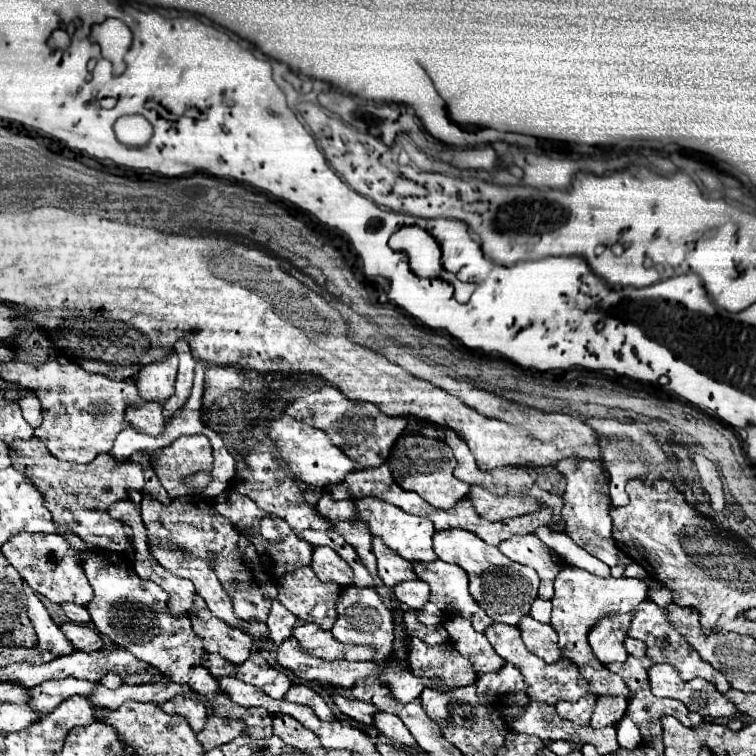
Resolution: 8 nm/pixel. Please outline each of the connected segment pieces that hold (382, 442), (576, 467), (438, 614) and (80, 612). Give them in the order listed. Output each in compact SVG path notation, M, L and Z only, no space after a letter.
M322 386L322 390L294 400L284 412L296 420L324 430L334 446L358 462L358 470L380 466L388 458L388 452L394 446L396 438L402 436L408 426L404 416L386 416L374 404L350 400L334 386Z
M566 458L556 464L556 470L568 478L564 492L562 518L566 520L566 534L586 552L596 556L608 566L618 564L618 548L612 538L612 520L610 520L610 498L608 498L608 476L598 466L598 460L586 458Z
M426 604L424 608L418 610L418 620L426 626L442 626L450 620L450 616L446 616L442 610L438 610L434 604Z
M62 604L66 616L76 622L76 624L90 624L90 614L84 606L76 606L76 604Z

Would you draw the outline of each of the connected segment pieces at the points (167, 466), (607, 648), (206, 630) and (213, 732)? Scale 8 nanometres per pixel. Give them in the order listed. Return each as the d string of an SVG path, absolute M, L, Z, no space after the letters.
M204 435L181 436L168 448L156 452L156 474L162 486L168 490L170 498L190 494L186 486L180 484L182 476L194 474L198 470L212 470L214 456L210 440Z
M632 612L626 614L606 614L596 626L590 630L588 640L594 648L594 654L602 664L624 662L628 652L624 648L624 640L628 638L628 628L632 624Z
M194 596L194 606L190 610L192 630L202 638L206 652L218 652L226 660L234 664L242 664L250 656L252 640L246 632L228 628L220 618L216 618L208 608L206 602Z
M216 714L208 716L206 726L198 732L198 742L202 742L204 750L222 746L230 740L234 740L240 734L246 734L248 728L244 724L244 720L240 718L222 718Z

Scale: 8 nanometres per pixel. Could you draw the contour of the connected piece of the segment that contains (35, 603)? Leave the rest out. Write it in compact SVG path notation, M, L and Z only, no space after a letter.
M24 584L24 594L26 594L26 610L28 610L28 618L34 624L36 636L38 636L38 648L40 650L50 650L50 652L58 652L60 656L70 654L74 648L70 648L70 640L66 640L62 636L62 630L52 622L50 614L46 612L44 604L40 602L38 594Z

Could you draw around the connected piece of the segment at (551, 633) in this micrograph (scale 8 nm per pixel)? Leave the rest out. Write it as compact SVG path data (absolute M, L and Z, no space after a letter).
M526 616L526 620L522 620L522 624L518 628L520 628L524 644L530 652L540 656L548 664L558 662L562 658L562 648L558 646L558 632L550 624L542 624L542 622L530 620L530 616Z

